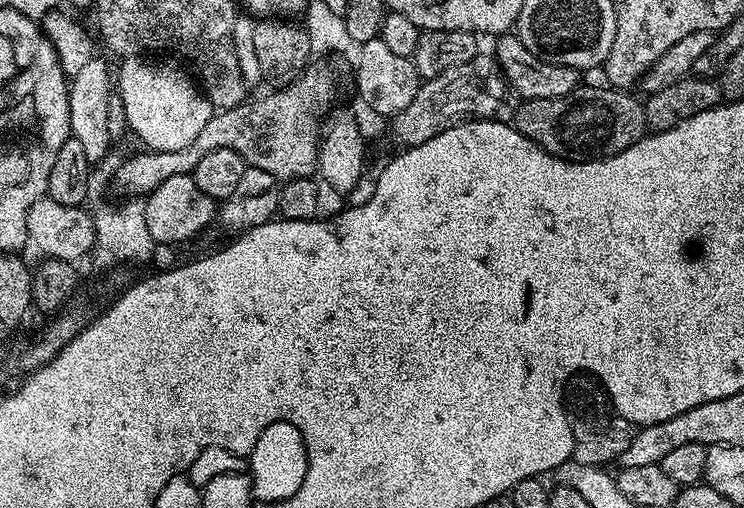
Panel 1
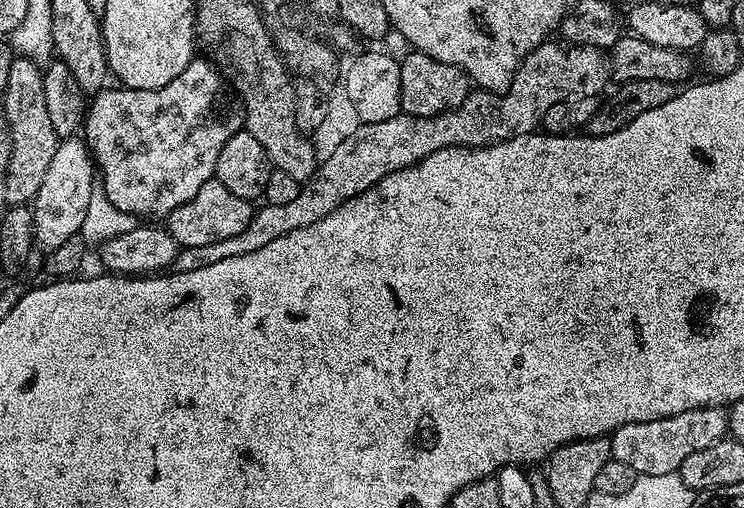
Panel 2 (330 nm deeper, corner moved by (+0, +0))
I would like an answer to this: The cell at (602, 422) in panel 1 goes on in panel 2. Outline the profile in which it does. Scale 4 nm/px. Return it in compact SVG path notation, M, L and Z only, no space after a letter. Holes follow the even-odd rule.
M695 408L682 414L658 418L654 422L630 422L630 426L622 426L610 436L612 459L633 468L637 476L679 473L682 462L686 462L690 454L696 453L697 450L706 450L706 446L714 446L714 442L725 439L728 435L728 412L724 408Z

